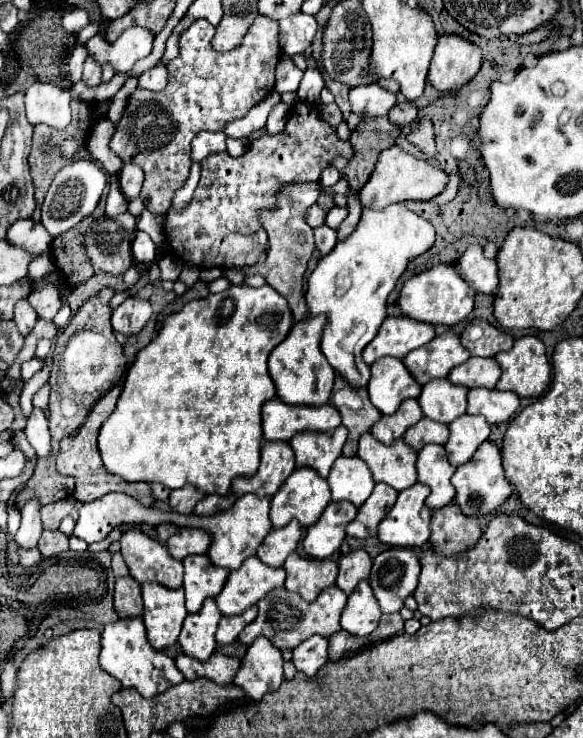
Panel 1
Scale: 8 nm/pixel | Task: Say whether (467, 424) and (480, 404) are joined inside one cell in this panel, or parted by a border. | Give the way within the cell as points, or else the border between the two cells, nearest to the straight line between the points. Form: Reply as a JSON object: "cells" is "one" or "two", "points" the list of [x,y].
{"cells":"two","points":[[467,414],[483,415],[484,417],[486,417],[486,421],[488,421],[488,423],[491,426]]}

